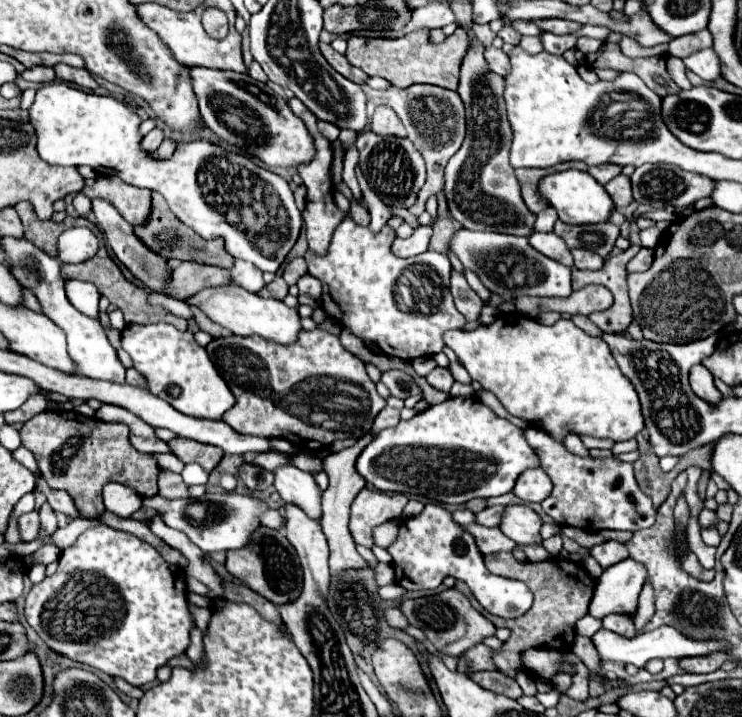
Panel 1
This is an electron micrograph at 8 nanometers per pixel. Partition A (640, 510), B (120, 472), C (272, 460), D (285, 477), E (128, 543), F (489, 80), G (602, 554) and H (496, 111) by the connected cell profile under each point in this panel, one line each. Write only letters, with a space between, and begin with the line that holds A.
A
B
C
D
E
F H
G

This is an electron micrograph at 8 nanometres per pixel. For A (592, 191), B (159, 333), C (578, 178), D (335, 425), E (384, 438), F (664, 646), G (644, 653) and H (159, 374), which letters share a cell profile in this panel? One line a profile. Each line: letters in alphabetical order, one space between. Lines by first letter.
A C
B H
D
E
F G

